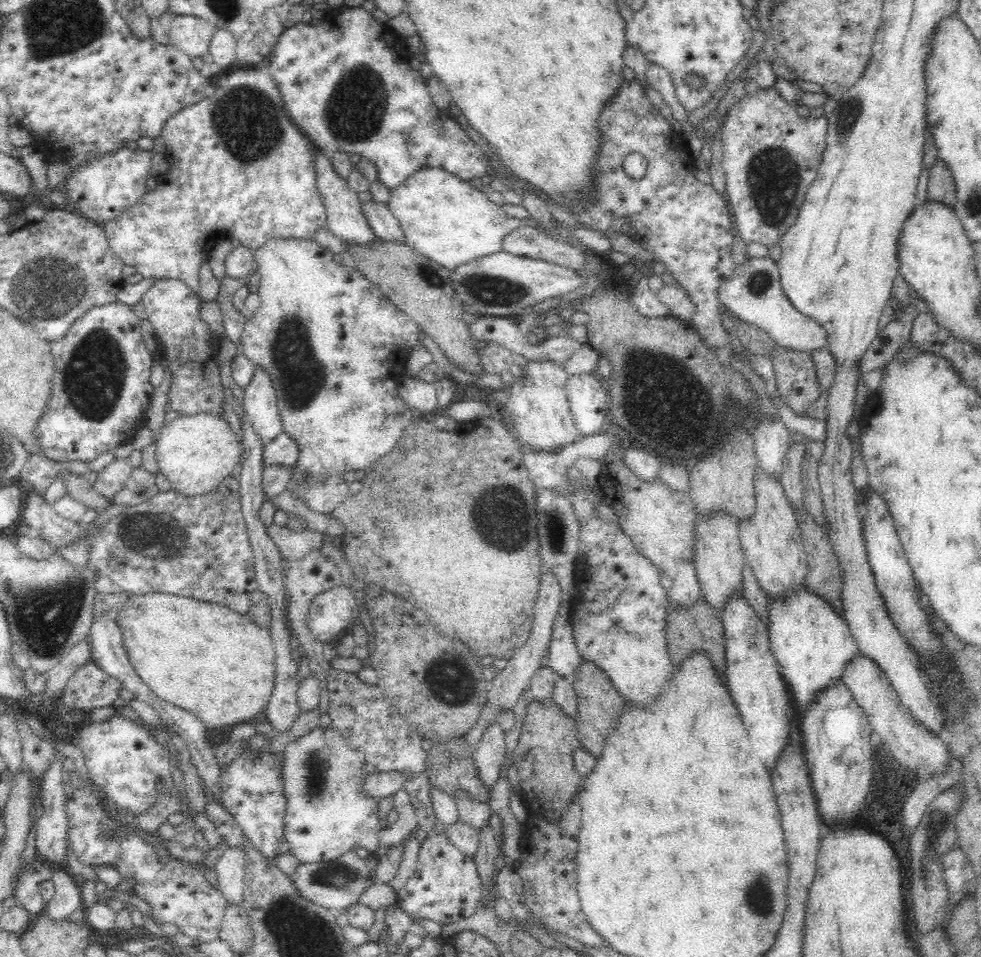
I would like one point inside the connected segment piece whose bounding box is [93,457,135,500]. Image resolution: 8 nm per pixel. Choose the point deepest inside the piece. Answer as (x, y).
(110, 480)

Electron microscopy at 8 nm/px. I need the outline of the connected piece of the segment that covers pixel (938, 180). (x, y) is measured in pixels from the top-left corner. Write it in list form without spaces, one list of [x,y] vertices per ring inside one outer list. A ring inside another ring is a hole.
[[[936,158],[936,162],[930,166],[928,172],[927,200],[941,202],[954,209],[956,204],[955,183],[947,164],[941,158]]]

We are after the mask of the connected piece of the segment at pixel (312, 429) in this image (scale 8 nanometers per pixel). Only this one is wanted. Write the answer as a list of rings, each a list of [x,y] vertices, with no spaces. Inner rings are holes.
[[[272,238],[266,244],[258,246],[255,252],[256,265],[260,272],[261,281],[257,290],[261,302],[253,317],[246,320],[240,347],[242,354],[255,365],[266,369],[270,380],[277,393],[277,406],[282,418],[283,432],[290,435],[299,446],[298,460],[295,463],[296,473],[308,475],[311,480],[326,480],[330,475],[344,475],[350,471],[364,470],[374,464],[376,460],[388,455],[394,450],[396,442],[403,436],[403,431],[418,417],[423,416],[420,411],[409,408],[408,404],[400,398],[396,390],[396,382],[405,372],[405,360],[407,354],[418,341],[418,335],[422,331],[409,316],[406,316],[392,301],[370,280],[364,278],[358,270],[349,268],[344,264],[338,264],[334,260],[334,252],[318,244],[313,238]]]

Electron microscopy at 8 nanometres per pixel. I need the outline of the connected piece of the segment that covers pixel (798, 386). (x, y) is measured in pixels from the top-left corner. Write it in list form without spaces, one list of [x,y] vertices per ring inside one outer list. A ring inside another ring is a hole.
[[[777,345],[772,348],[769,358],[776,374],[780,398],[796,415],[804,417],[809,405],[821,396],[812,355]]]

